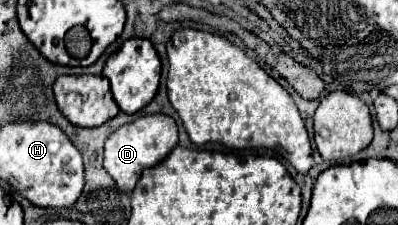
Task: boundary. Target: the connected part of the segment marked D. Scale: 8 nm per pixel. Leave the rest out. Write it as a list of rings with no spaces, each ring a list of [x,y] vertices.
[[[143,115],[115,129],[105,141],[105,171],[115,179],[119,189],[133,191],[145,167],[161,163],[177,147],[177,123],[169,115]]]

